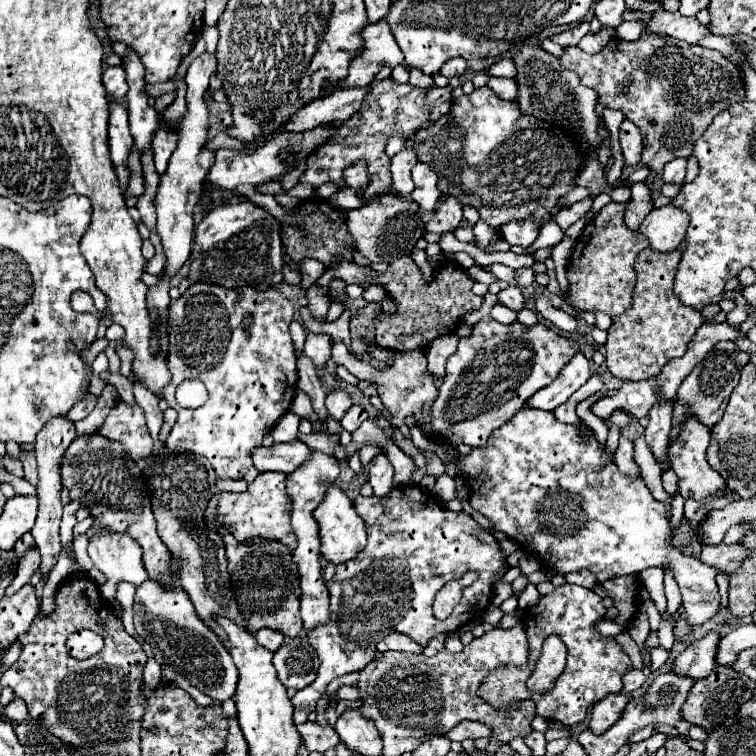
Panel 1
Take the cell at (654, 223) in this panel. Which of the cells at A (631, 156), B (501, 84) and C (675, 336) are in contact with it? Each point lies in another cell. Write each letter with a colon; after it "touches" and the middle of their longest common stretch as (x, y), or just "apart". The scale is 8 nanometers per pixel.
A: apart
B: apart
C: touches (662, 251)

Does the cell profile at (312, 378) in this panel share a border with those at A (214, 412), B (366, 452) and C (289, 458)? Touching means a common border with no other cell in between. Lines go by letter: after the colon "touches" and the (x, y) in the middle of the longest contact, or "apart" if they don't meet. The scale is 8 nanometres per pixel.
A: touches (296, 370)
B: apart
C: apart

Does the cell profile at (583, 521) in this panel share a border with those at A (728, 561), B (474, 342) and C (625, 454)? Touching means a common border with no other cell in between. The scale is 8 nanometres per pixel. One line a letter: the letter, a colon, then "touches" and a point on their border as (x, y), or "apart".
A: touches (708, 564)
B: touches (497, 428)
C: touches (619, 468)

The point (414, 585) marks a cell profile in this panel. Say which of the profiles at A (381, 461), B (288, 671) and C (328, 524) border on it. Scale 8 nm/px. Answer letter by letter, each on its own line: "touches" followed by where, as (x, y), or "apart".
A: touches (384, 497)
B: touches (318, 659)
C: touches (365, 530)

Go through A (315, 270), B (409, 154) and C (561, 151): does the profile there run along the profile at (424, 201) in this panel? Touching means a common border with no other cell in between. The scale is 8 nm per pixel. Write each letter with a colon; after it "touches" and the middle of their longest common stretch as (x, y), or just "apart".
A: apart
B: touches (412, 178)
C: touches (434, 171)

